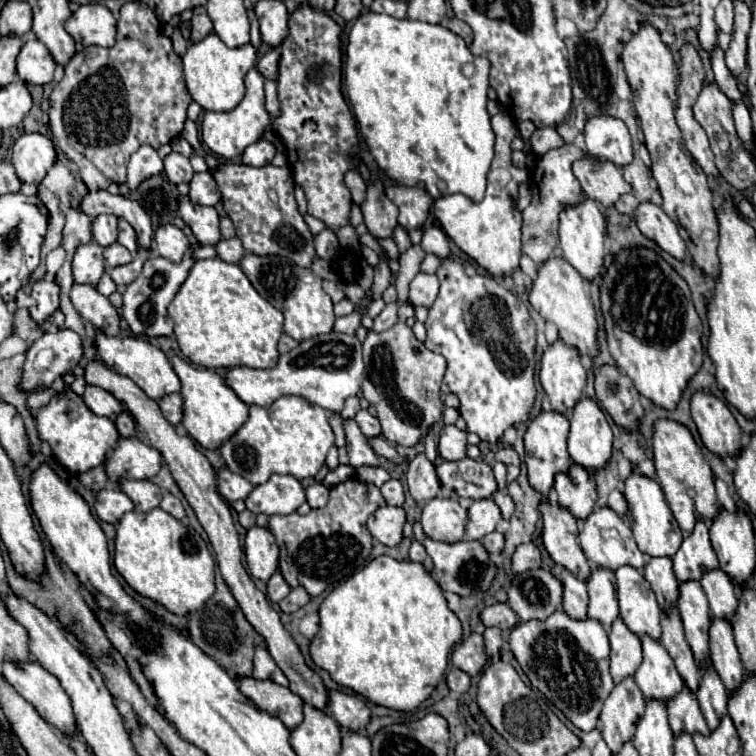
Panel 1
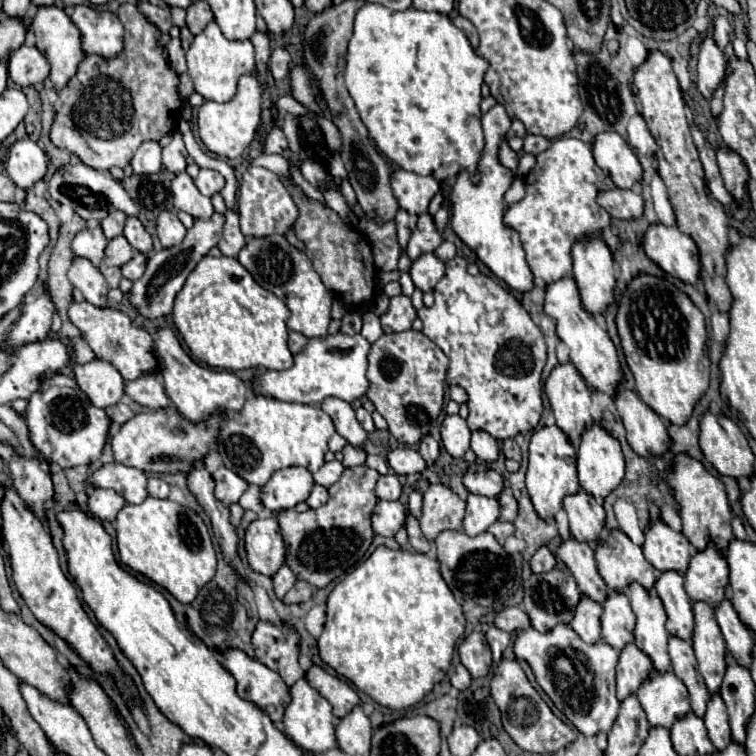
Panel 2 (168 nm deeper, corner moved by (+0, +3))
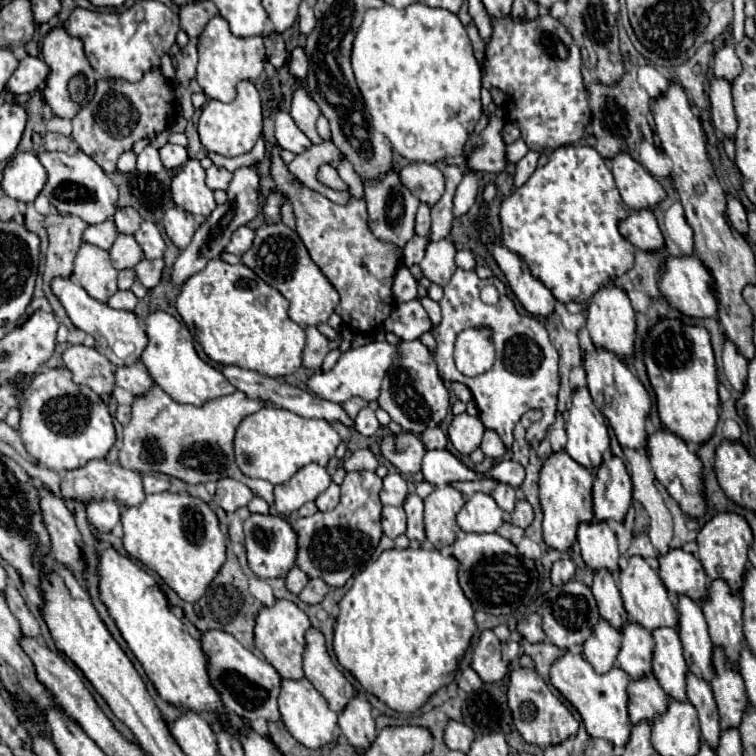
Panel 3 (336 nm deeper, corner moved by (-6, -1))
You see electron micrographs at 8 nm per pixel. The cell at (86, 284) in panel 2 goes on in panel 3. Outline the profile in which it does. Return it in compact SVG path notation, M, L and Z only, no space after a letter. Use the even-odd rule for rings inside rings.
M86 242L80 246L76 254L74 278L98 302L108 302L110 296L118 290L116 288L118 272L110 264L110 254Z

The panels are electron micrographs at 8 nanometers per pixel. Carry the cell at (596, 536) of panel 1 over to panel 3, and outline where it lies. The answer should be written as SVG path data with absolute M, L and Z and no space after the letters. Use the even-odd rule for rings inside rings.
M632 556L628 560L626 568L620 568L616 572L618 580L620 580L620 594L624 600L624 608L628 612L628 616L634 622L640 622L644 628L654 630L656 626L676 626L676 608L674 602L668 600L668 590L662 584L660 576L656 570L650 568L650 564L642 558L642 556Z

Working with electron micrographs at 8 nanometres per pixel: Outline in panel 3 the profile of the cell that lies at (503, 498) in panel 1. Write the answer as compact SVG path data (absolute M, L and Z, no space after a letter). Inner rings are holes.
M518 500L518 502L516 502L516 508L514 508L512 514L510 514L510 522L512 522L514 526L528 528L532 520L534 520L532 506L530 506L526 500Z

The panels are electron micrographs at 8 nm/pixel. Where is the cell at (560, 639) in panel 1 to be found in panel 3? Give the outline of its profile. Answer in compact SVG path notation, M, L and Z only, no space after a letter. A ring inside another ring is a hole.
M566 650L564 656L556 658L556 662L550 666L550 682L578 710L586 732L592 738L604 738L614 742L616 746L624 746L628 742L632 724L626 710L626 688L630 676L620 666L612 666L612 670L608 670L606 674L598 674L582 654Z

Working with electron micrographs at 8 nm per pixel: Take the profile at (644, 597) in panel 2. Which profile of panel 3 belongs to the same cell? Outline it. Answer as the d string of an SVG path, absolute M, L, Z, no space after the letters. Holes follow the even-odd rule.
M656 628L654 636L654 656L652 672L656 674L660 686L672 698L686 698L686 672L688 666L682 656L680 638L674 628Z

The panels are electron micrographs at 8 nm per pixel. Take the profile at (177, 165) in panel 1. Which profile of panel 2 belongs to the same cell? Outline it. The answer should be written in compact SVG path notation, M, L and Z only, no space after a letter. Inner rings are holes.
M174 132L172 142L166 148L162 148L162 164L170 172L180 174L180 172L186 170L186 158L188 158L188 152L186 152L184 140L182 140L180 132Z

